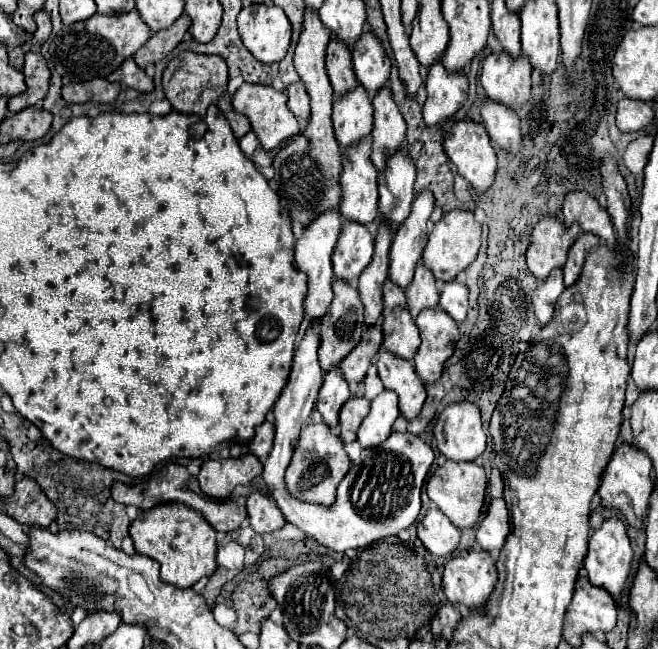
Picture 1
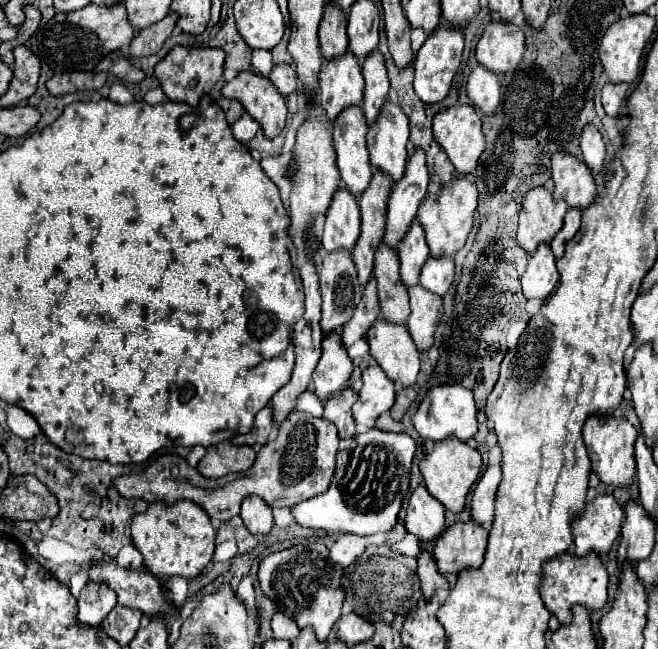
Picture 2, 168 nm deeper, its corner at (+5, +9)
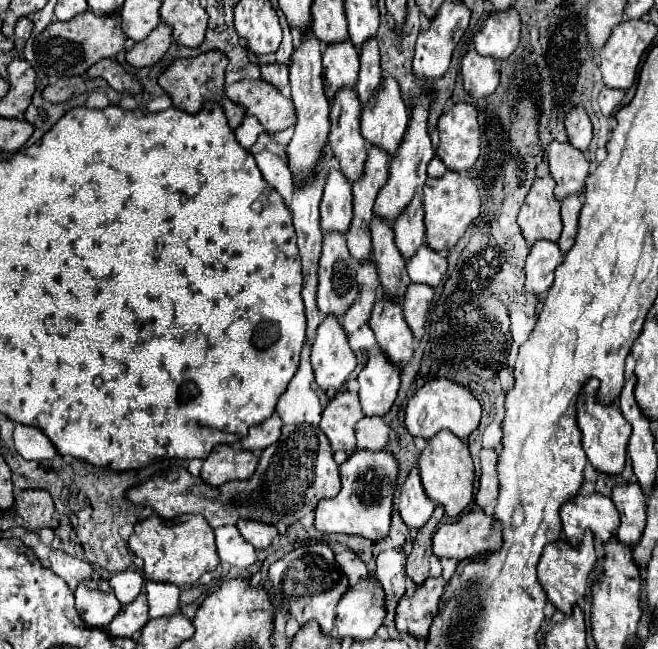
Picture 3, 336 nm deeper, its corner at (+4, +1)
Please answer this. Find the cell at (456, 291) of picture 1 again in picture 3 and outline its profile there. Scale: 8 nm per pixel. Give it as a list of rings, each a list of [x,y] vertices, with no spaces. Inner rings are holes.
[[[421,246],[417,254],[407,262],[407,272],[411,282],[437,288],[447,274],[447,258],[427,246]]]

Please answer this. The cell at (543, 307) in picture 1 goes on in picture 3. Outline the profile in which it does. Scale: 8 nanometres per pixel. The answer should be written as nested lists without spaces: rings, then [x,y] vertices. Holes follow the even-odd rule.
[[[535,242],[525,260],[525,290],[535,296],[545,294],[553,286],[553,272],[561,260],[563,254],[555,242]]]

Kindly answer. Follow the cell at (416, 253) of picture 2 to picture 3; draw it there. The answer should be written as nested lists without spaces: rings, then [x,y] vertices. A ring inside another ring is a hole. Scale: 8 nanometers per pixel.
[[[417,192],[405,212],[393,222],[395,230],[395,244],[405,260],[425,244],[425,228],[423,228],[423,208],[421,208],[421,194]]]

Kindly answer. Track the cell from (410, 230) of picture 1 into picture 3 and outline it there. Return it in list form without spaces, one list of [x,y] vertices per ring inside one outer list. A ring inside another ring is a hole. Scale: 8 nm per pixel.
[[[423,96],[421,100],[417,100],[417,108],[411,112],[411,122],[409,122],[409,128],[401,142],[401,148],[399,148],[397,156],[391,160],[389,180],[387,180],[385,188],[381,188],[381,192],[375,200],[375,216],[385,222],[397,220],[397,216],[401,216],[401,212],[409,206],[409,200],[413,200],[417,188],[423,186],[427,180],[427,164],[435,156],[429,134],[427,134],[427,112],[429,112],[429,98]]]

